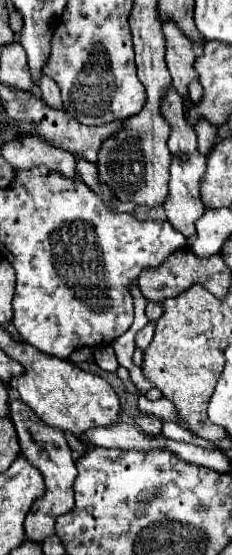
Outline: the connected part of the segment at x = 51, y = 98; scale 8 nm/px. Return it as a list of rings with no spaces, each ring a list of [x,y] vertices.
[[[42,75],[42,81],[38,83],[40,87],[40,95],[42,95],[42,101],[46,105],[52,105],[54,109],[62,109],[62,99],[60,99],[60,89],[58,85],[54,85],[54,81],[50,81],[50,77]]]

